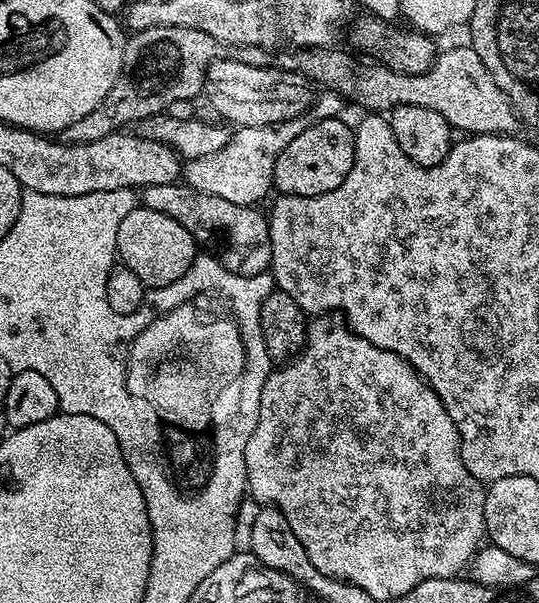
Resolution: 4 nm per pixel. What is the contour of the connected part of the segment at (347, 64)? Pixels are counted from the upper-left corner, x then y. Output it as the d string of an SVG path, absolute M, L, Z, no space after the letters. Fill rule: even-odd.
M463 43L444 53L442 50L434 65L417 75L398 73L382 63L372 64L372 69L366 69L350 57L350 52L347 53L342 53L339 47L279 51L274 54L273 65L277 69L299 73L316 86L323 85L319 87L338 93L348 102L356 101L361 108L367 109L363 111L390 111L396 105L429 107L429 111L437 111L445 118L452 130L459 132L460 129L463 135L511 135L516 132L515 128L520 128L521 122L515 115L511 100L501 87L497 87L493 75L489 75L489 67L481 63L481 55L477 55L470 44Z

